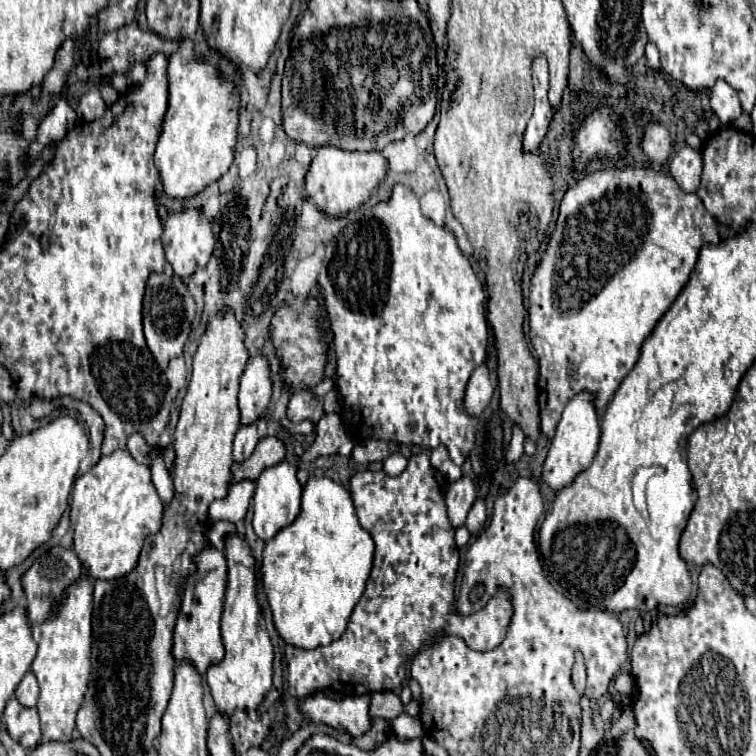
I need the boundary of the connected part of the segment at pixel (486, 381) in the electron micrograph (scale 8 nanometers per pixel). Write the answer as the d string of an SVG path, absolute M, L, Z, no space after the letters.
M486 364L478 366L474 370L474 374L470 376L468 384L466 384L466 392L464 392L464 412L468 416L480 416L484 412L484 408L490 404L494 386L490 382L490 372L486 368Z

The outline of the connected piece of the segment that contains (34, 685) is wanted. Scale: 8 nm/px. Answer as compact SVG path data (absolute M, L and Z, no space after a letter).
M32 670L26 672L26 676L22 678L22 682L18 684L16 688L16 698L20 700L22 706L36 706L38 702L38 694L40 694L40 688L38 688L38 680L34 676Z

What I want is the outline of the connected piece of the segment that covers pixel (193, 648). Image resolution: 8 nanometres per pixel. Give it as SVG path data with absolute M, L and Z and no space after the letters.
M210 546L208 550L204 550L204 554L200 554L200 558L196 558L196 566L196 572L190 574L184 582L182 606L172 638L172 656L176 662L192 662L192 666L200 674L206 674L212 664L218 664L224 658L224 646L220 638L220 616L228 582L228 566L224 552L214 546Z

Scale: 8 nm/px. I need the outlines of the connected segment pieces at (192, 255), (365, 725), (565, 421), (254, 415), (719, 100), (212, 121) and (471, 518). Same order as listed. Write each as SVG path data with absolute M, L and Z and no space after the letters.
M184 210L184 212L170 214L170 218L168 218L166 226L164 226L162 244L164 244L166 260L172 266L174 274L184 280L184 278L192 276L196 268L202 268L202 266L208 264L216 240L214 240L210 222L204 218L204 214L200 210Z
M318 692L302 702L302 712L312 722L324 722L336 730L350 732L352 736L362 736L372 728L370 694L332 700Z
M580 392L566 404L566 408L562 412L562 420L558 422L556 436L552 438L548 456L542 466L544 484L554 492L560 492L562 488L570 486L572 480L590 466L590 462L598 450L598 440L600 440L600 416L598 416L596 408L592 406L592 396L588 392Z
M256 356L246 364L246 370L240 378L240 424L248 426L262 418L270 404L272 382L268 374L268 360L264 356Z
M716 80L716 84L712 86L710 106L724 126L732 124L742 114L738 94L736 94L736 90L732 90L732 86L728 86L726 80Z
M180 54L168 58L168 110L156 144L156 166L166 196L192 198L228 172L236 146L236 108L236 88L218 78L214 64L198 58L182 64Z
M476 498L476 502L472 504L472 508L468 512L466 528L470 530L470 534L478 534L482 530L484 522L486 522L486 506L484 506L484 500Z

